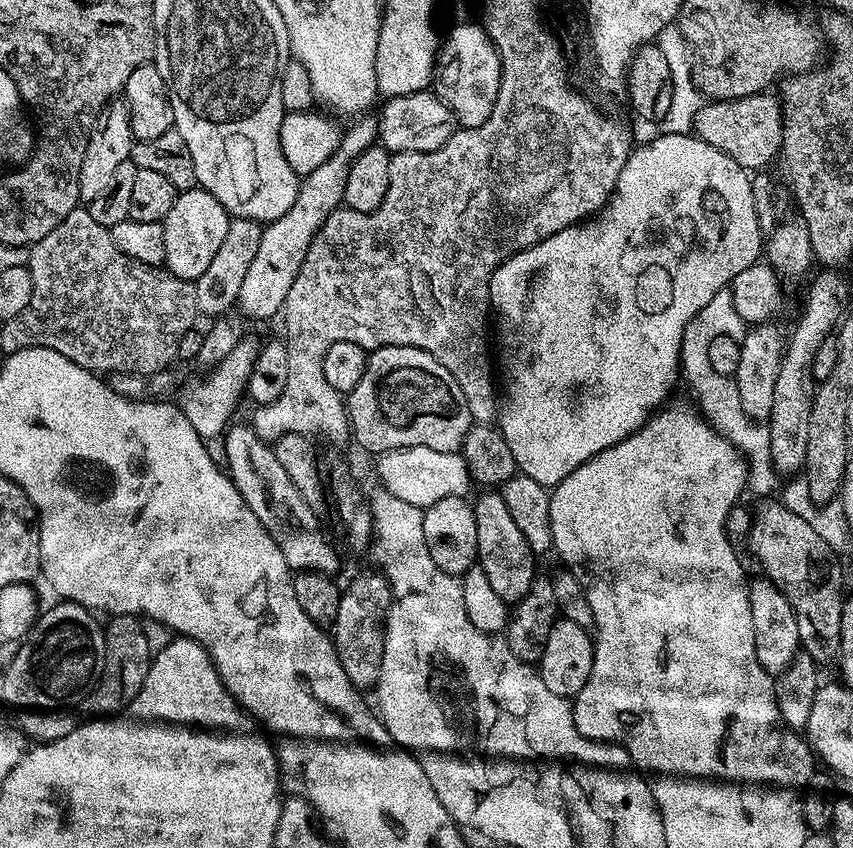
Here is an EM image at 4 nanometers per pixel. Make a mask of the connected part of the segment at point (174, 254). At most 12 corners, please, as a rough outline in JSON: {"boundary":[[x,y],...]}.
{"boundary":[[197,186],[162,223],[163,267],[194,282],[222,247],[230,217]]}

